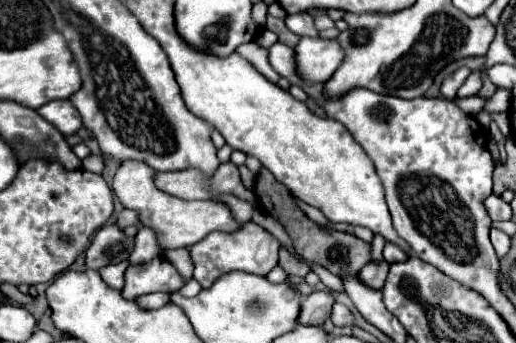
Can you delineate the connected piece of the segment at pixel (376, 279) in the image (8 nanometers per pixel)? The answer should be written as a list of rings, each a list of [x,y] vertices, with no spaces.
[[[371,261],[365,269],[361,269],[359,279],[373,289],[381,289],[385,285],[385,279],[387,279],[387,269],[389,269],[387,261],[381,261],[381,263]]]

